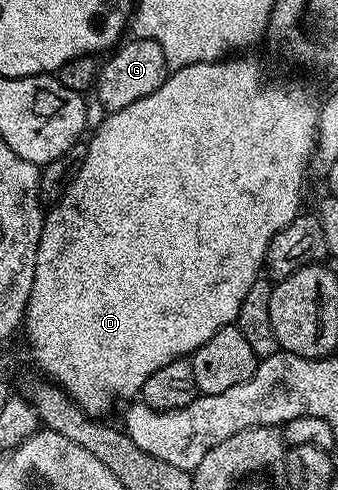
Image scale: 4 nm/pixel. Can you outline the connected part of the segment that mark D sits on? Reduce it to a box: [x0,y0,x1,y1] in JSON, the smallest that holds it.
[21,58,319,417]

